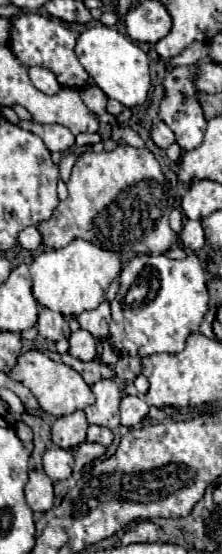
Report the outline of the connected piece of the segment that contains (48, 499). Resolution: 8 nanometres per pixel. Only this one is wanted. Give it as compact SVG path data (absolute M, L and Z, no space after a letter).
M44 470L30 472L30 478L26 482L26 502L34 512L46 512L54 504L54 490L52 480L46 476Z

